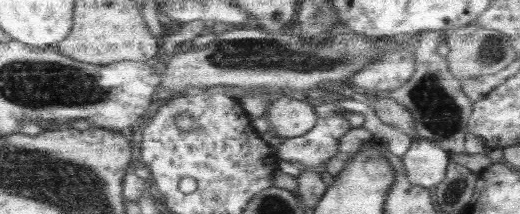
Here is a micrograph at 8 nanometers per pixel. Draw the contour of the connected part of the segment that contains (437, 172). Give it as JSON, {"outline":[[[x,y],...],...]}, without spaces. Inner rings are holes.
{"outline":[[[415,137],[403,155],[405,176],[417,187],[432,189],[445,177],[450,155],[451,153],[443,150],[435,141]]]}

